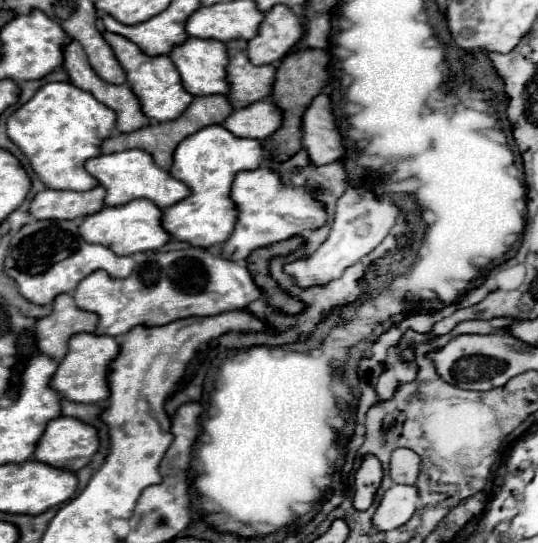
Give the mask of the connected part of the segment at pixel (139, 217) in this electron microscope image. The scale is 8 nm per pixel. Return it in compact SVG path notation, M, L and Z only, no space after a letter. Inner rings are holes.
M135 199L121 207L103 207L101 211L83 217L79 223L79 235L87 243L97 243L111 249L115 255L133 255L147 249L159 249L171 241L161 227L161 209L147 199Z

